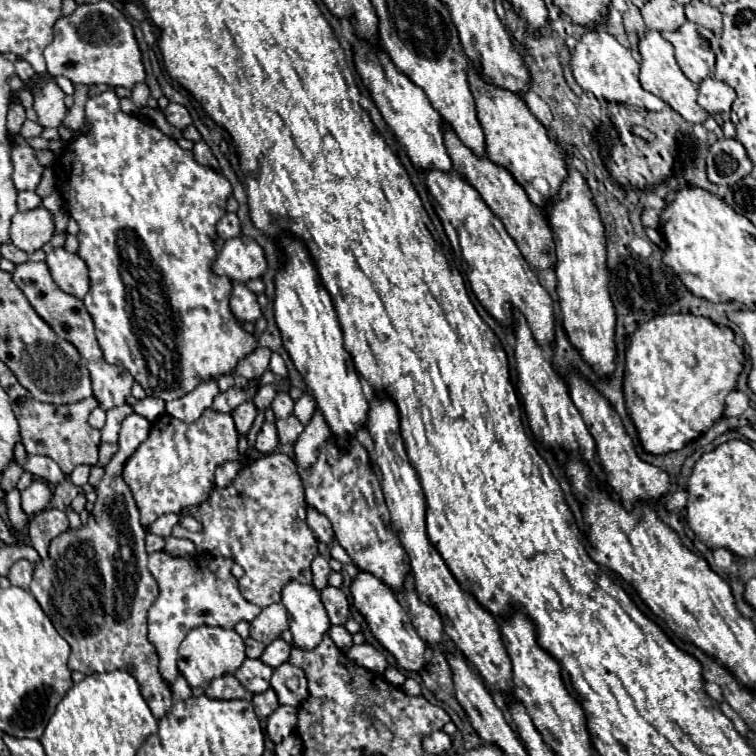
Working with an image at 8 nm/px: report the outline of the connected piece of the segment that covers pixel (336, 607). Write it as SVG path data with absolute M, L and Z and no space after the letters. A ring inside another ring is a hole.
M327 586L323 590L319 590L321 594L321 602L329 614L329 620L333 624L345 624L347 618L349 618L349 602L347 602L347 596L339 590L339 588L333 588L333 586Z

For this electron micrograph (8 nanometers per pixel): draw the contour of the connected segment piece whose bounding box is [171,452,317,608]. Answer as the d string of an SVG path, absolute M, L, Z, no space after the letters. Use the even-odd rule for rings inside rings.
M273 452L249 462L239 476L227 488L213 488L207 502L197 508L185 510L187 516L197 518L203 524L203 532L189 532L187 528L175 524L171 530L173 538L189 538L201 556L225 556L233 558L245 574L239 578L239 590L245 600L265 608L273 602L281 602L281 588L289 580L299 580L311 584L311 560L317 554L317 540L305 520L305 492L303 482L297 474L297 464L281 452Z

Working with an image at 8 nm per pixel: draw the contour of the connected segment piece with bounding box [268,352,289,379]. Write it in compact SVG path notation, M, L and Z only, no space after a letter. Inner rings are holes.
M275 352L272 353L268 369L278 376L289 378L289 372L283 358Z

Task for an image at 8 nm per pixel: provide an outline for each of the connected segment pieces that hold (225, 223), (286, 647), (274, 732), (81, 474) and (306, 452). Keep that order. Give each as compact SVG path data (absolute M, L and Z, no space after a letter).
M227 212L227 214L217 222L215 230L217 230L217 234L219 234L223 240L239 236L239 234L241 234L241 228L239 228L239 218L237 218L237 214L235 214L235 212Z
M277 638L265 648L265 652L261 654L261 662L265 662L271 668L277 668L289 660L289 652L291 652L291 644L287 644L283 638Z
M279 706L269 718L267 718L267 736L277 744L283 738L287 738L297 724L297 708L293 706Z
M77 466L73 472L71 472L71 482L75 486L85 486L87 484L87 478L89 478L89 466Z
M315 412L315 416L311 418L311 422L303 428L303 432L299 434L297 442L295 442L295 460L301 468L309 468L315 458L319 448L329 440L331 432L327 422L323 420L323 416L319 412Z

